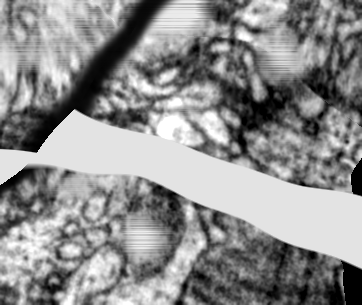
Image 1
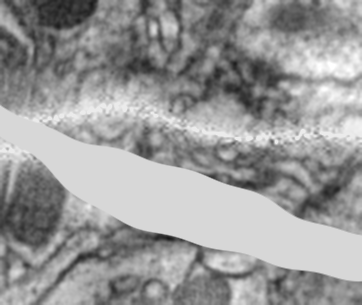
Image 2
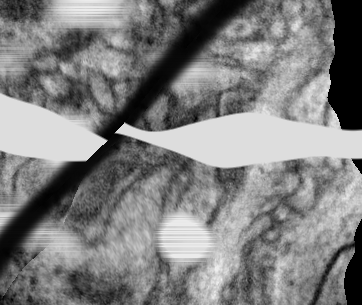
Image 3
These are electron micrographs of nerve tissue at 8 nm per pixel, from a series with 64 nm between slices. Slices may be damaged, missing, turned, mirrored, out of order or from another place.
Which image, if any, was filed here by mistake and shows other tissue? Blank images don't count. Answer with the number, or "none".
none

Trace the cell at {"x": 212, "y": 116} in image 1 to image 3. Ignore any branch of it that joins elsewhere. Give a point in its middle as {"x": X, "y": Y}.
{"x": 263, "y": 222}

